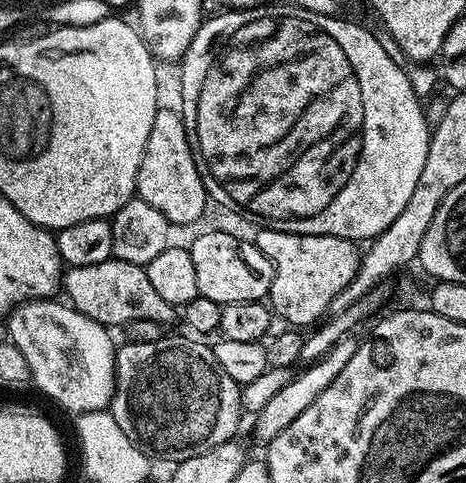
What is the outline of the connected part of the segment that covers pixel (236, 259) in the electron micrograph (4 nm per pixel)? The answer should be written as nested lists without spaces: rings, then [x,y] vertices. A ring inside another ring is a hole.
[[[209,230],[194,240],[188,247],[189,255],[195,260],[197,293],[207,300],[222,304],[259,302],[269,297],[273,283],[273,263],[252,241],[224,234],[222,230]]]

